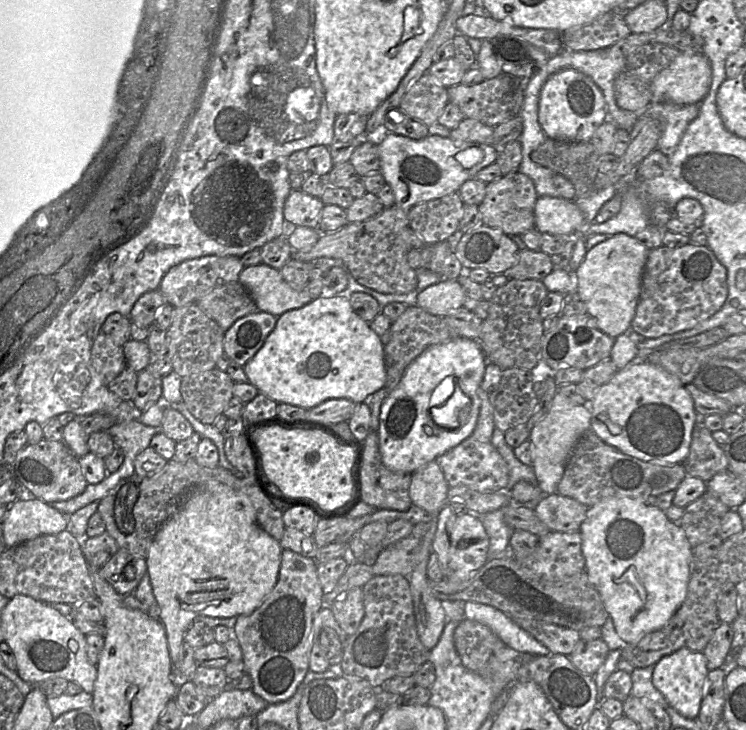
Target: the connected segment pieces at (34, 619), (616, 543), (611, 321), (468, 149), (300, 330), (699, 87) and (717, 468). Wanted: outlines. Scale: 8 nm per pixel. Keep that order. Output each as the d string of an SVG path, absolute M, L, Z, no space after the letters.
M18 594L11 598L1 614L1 629L16 658L16 672L31 685L50 678L64 678L77 683L83 691L92 694L97 667L87 657L86 636L51 605L30 596Z
M613 497L588 507L579 532L585 572L597 590L617 635L627 644L632 644L664 627L685 600L693 561L693 548L679 523L672 522L664 511L649 503L629 497Z
M615 234L588 250L576 270L576 291L586 305L587 314L596 320L603 333L614 339L630 330L649 251L635 237Z
M390 132L378 145L378 151L380 172L393 190L394 206L404 210L458 192L463 183L498 158L498 150L490 144L464 142L437 135L415 140Z
M336 295L332 297L318 297L303 307L289 310L277 317L275 328L266 338L262 348L244 366L248 382L255 386L259 393L266 395L277 403L287 403L307 410L329 399L349 399L356 404L366 403L366 397L382 389L386 383L386 369L384 360L384 345L380 337L370 328L369 323L362 320L352 309L349 297Z
M680 53L649 84L654 102L679 105L701 103L712 81L709 60L703 53Z
M696 422L690 444L689 454L682 462L687 476L708 482L719 472L728 470L728 459L702 422Z

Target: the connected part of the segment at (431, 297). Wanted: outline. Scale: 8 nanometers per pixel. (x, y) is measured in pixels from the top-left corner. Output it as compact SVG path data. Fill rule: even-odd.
M442 279L418 293L417 306L428 313L445 317L464 304L464 292L458 280Z

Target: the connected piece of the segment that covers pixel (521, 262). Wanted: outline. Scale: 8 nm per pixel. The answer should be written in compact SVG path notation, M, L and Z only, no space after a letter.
M519 250L517 263L504 274L508 279L542 281L553 271L551 257L541 251Z

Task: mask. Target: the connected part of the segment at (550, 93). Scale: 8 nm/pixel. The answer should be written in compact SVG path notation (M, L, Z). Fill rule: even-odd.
M567 68L550 76L540 92L538 120L551 139L590 141L599 125L607 119L606 102L594 81L582 72Z

